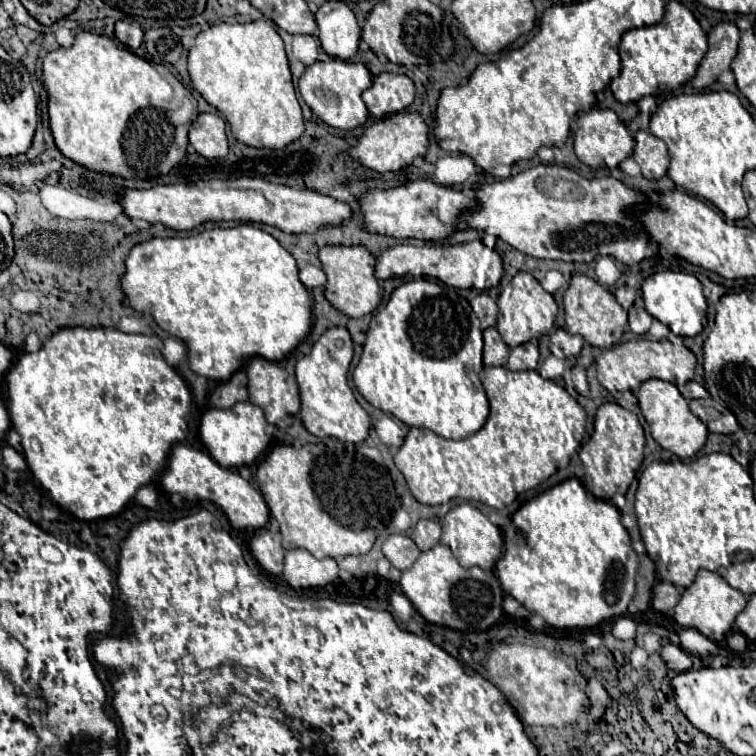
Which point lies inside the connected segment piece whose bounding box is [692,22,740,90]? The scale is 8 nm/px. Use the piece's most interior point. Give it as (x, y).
(723, 41)

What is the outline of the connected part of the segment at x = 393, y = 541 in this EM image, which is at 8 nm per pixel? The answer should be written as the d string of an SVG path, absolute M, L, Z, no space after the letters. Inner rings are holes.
M392 534L384 542L382 552L390 560L390 564L396 566L398 570L408 570L416 562L416 558L420 556L420 550L416 548L414 540L404 534Z

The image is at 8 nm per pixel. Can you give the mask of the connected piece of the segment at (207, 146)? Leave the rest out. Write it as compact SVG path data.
M198 114L190 126L190 144L204 158L226 158L228 156L228 138L226 122L218 114Z

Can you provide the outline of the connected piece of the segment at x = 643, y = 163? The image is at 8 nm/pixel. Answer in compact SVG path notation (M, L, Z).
M638 130L634 134L634 140L636 140L636 146L634 146L632 158L642 168L642 176L648 180L658 180L666 176L668 164L670 164L666 144L644 130Z

